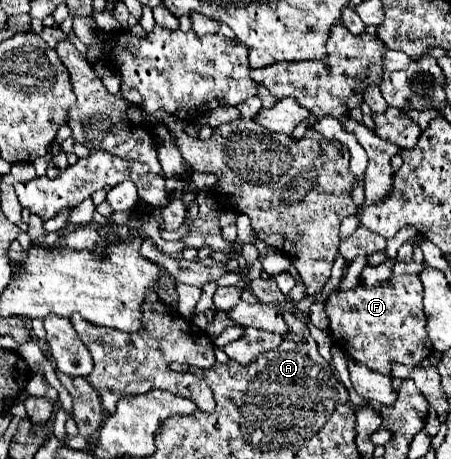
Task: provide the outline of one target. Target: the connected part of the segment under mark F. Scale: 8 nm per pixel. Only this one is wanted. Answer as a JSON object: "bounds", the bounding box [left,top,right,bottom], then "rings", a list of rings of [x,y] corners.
{"bounds":[326,274,432,375],"rings":[[[416,274],[393,275],[388,285],[380,287],[354,287],[350,291],[334,289],[326,301],[332,340],[348,353],[348,357],[382,375],[390,375],[392,363],[416,367],[432,353],[432,343],[426,335],[423,292],[422,282]]]}

